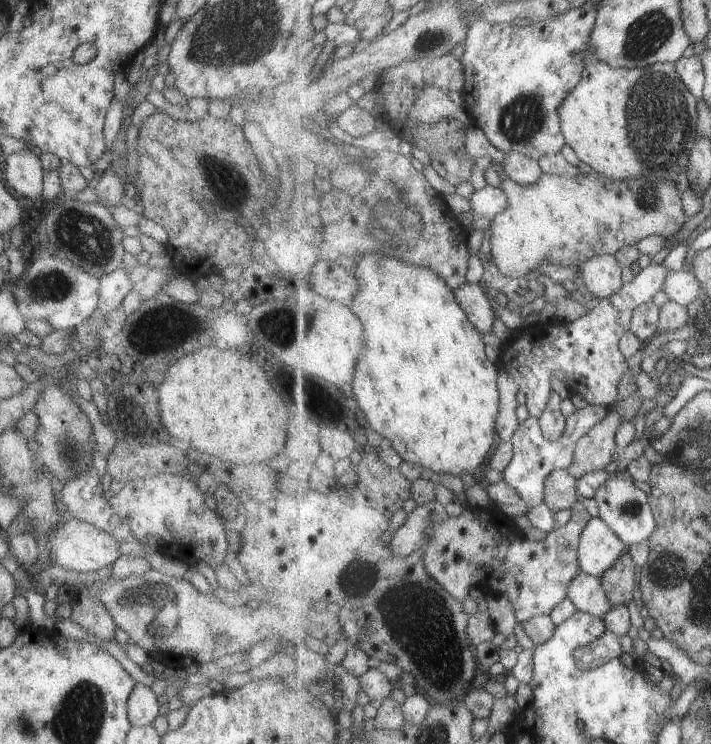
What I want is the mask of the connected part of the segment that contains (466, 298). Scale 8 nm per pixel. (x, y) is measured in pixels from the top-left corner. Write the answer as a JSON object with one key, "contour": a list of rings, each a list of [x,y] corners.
{"contour":[[[464,284],[464,288],[458,288],[455,292],[472,322],[484,334],[494,333],[494,322],[498,318],[495,314],[494,303],[490,302],[486,296],[482,284]]]}

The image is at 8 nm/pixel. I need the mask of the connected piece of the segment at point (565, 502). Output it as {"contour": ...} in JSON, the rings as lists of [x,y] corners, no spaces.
{"contour":[[[568,469],[555,470],[548,478],[546,496],[554,512],[570,510],[581,500],[578,478],[572,476]]]}

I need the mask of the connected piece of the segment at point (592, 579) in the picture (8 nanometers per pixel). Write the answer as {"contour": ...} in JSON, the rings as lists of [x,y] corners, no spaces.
{"contour":[[[584,571],[572,581],[568,594],[579,610],[599,617],[605,617],[613,608],[602,579]]]}

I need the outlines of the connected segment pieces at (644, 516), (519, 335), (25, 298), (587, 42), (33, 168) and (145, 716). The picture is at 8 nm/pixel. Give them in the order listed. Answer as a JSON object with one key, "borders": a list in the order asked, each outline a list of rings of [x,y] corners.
{"borders":[[[[608,479],[597,490],[595,500],[600,510],[598,516],[604,518],[612,526],[612,530],[619,534],[620,538],[624,539],[629,547],[640,544],[640,542],[649,542],[653,532],[656,532],[656,528],[658,528],[658,521],[650,502],[650,495],[636,484],[635,479]]],[[[652,264],[576,322],[556,320],[513,331],[512,338],[502,348],[498,364],[500,371],[506,370],[520,384],[520,390],[527,397],[524,404],[529,406],[531,416],[541,419],[546,412],[554,392],[554,378],[569,384],[595,405],[610,406],[617,402],[622,376],[630,370],[628,357],[621,348],[622,339],[632,331],[635,312],[643,304],[652,303],[658,292],[664,291],[664,284],[672,272],[668,266]]],[[[45,254],[21,272],[20,278],[8,281],[7,287],[14,294],[20,316],[26,320],[46,320],[53,330],[77,327],[90,318],[98,306],[100,279],[88,274],[68,259]]],[[[593,1],[570,8],[560,18],[530,25],[494,23],[478,20],[472,24],[465,43],[462,62],[466,67],[465,100],[477,124],[484,129],[493,145],[503,153],[522,152],[540,160],[560,154],[566,144],[561,108],[580,86],[587,70],[588,48],[591,47],[600,9]]],[[[32,148],[11,153],[6,158],[5,184],[21,201],[30,198],[37,202],[43,198],[43,174],[40,157],[32,151]]],[[[136,682],[127,702],[128,720],[131,728],[151,725],[161,712],[159,698],[151,687]]]]}

